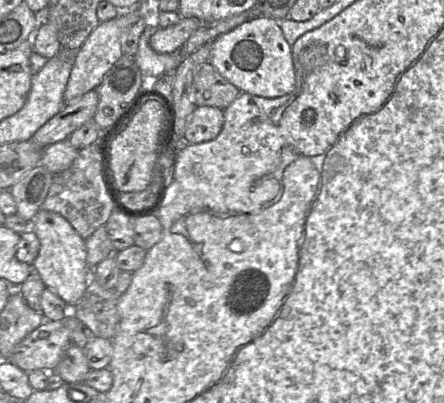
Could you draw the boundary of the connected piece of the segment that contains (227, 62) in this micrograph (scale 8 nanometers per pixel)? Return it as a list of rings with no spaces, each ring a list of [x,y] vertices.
[[[255,16],[212,41],[210,62],[241,93],[277,98],[295,88],[295,68],[291,46],[280,28],[280,22],[268,16]]]

